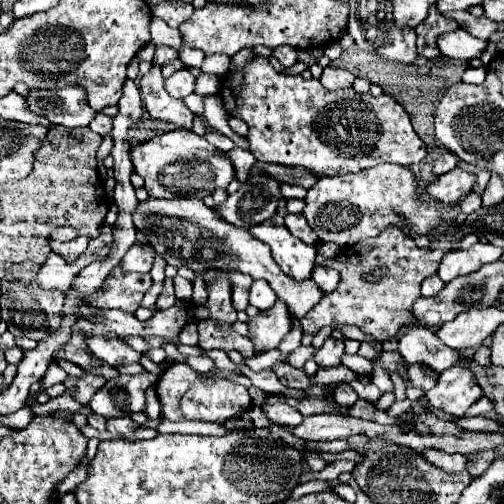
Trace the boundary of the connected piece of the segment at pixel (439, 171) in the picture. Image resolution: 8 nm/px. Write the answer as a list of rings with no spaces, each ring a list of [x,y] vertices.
[[[446,152],[446,154],[442,154],[436,162],[434,162],[434,174],[436,176],[442,176],[442,174],[446,174],[446,172],[450,172],[450,170],[454,170],[458,166],[458,158],[452,154],[452,152]]]

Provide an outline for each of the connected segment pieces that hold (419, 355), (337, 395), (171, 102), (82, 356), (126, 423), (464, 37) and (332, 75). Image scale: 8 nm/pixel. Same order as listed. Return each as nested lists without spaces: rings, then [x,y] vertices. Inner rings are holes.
[[[422,326],[404,328],[398,338],[398,350],[408,366],[428,362],[436,372],[444,372],[446,368],[466,360],[466,356],[460,352],[440,344],[440,340],[436,340],[436,334]]]
[[[346,382],[338,384],[332,396],[334,396],[334,400],[336,400],[340,406],[352,406],[352,404],[358,400],[358,396],[356,396],[354,388],[352,388],[350,384],[346,384]]]
[[[152,62],[150,72],[140,78],[140,92],[144,106],[152,118],[170,122],[184,130],[192,130],[194,114],[182,100],[168,96],[168,92],[164,90],[164,78],[160,74],[160,64]]]
[[[80,320],[72,338],[68,340],[68,344],[64,348],[60,348],[60,352],[56,352],[56,358],[64,358],[64,360],[70,360],[74,364],[78,364],[82,370],[90,372],[90,374],[100,374],[104,376],[106,380],[112,378],[112,366],[94,358],[90,352],[88,352],[88,346],[84,344],[86,340],[86,334],[92,330],[92,324],[88,320]]]
[[[129,416],[119,417],[119,418],[107,418],[106,428],[110,432],[120,432],[120,434],[128,434],[130,430],[134,430],[134,422],[130,420]]]
[[[458,28],[454,32],[444,32],[436,38],[438,50],[442,56],[458,58],[458,60],[472,60],[480,58],[480,54],[486,48],[486,40],[474,38],[464,28]]]
[[[328,66],[328,68],[324,68],[324,72],[320,76],[320,82],[328,90],[350,88],[352,82],[354,82],[354,74],[344,70],[344,68],[338,68],[338,66]]]

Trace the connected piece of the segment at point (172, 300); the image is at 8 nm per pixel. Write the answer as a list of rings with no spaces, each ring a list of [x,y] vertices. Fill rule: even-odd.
[[[166,278],[166,280],[164,280],[164,290],[162,290],[162,294],[158,296],[156,306],[158,306],[160,310],[166,310],[166,308],[170,308],[170,306],[174,306],[174,304],[176,304],[176,296],[174,296],[172,278]]]

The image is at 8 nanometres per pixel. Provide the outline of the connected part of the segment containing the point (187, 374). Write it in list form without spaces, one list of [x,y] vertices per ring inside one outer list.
[[[168,366],[160,374],[154,388],[162,404],[162,418],[166,420],[202,420],[224,424],[228,418],[234,418],[236,414],[242,414],[250,408],[250,396],[243,385],[218,378],[214,378],[210,384],[202,384],[200,374],[196,374],[190,366]]]

